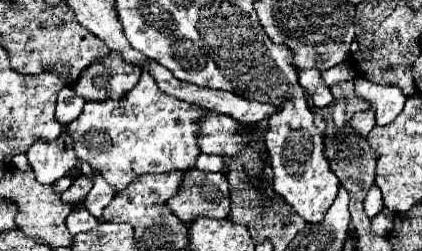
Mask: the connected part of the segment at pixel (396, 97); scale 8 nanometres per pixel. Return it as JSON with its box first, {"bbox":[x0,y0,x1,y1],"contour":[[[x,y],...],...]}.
{"bbox":[356,77,406,125],"contour":[[[364,77],[356,79],[356,93],[360,99],[368,101],[370,107],[374,107],[378,125],[386,125],[386,123],[394,121],[394,117],[402,111],[404,103],[406,103],[406,97],[400,87],[376,85]]]}

